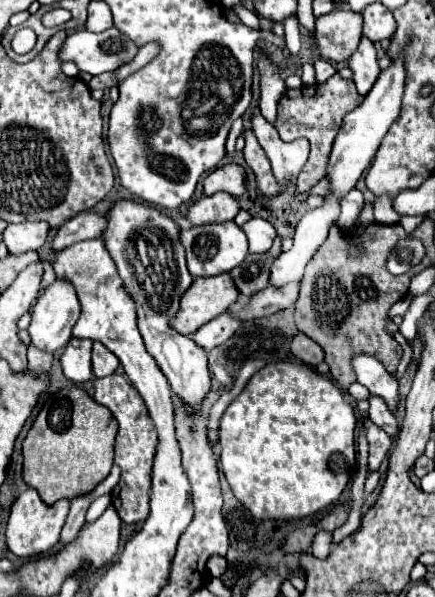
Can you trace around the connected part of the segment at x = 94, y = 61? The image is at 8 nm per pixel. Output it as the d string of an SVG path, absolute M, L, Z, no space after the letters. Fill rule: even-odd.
M108 28L100 34L76 30L66 38L66 44L60 52L60 60L72 60L82 72L94 76L118 70L120 66L132 62L136 54L138 46L116 28Z

